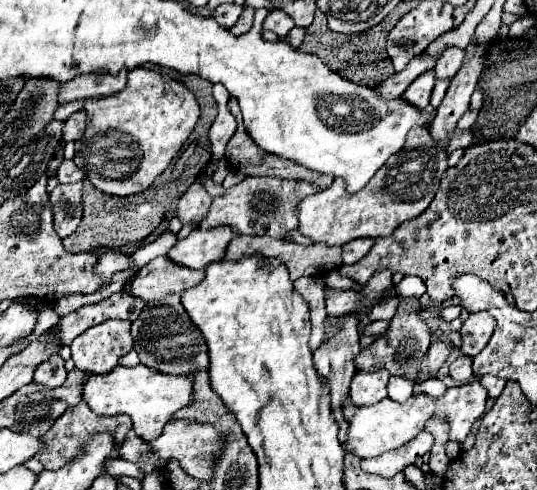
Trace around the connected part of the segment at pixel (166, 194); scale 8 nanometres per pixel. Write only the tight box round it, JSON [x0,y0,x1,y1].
[63,78,217,254]

